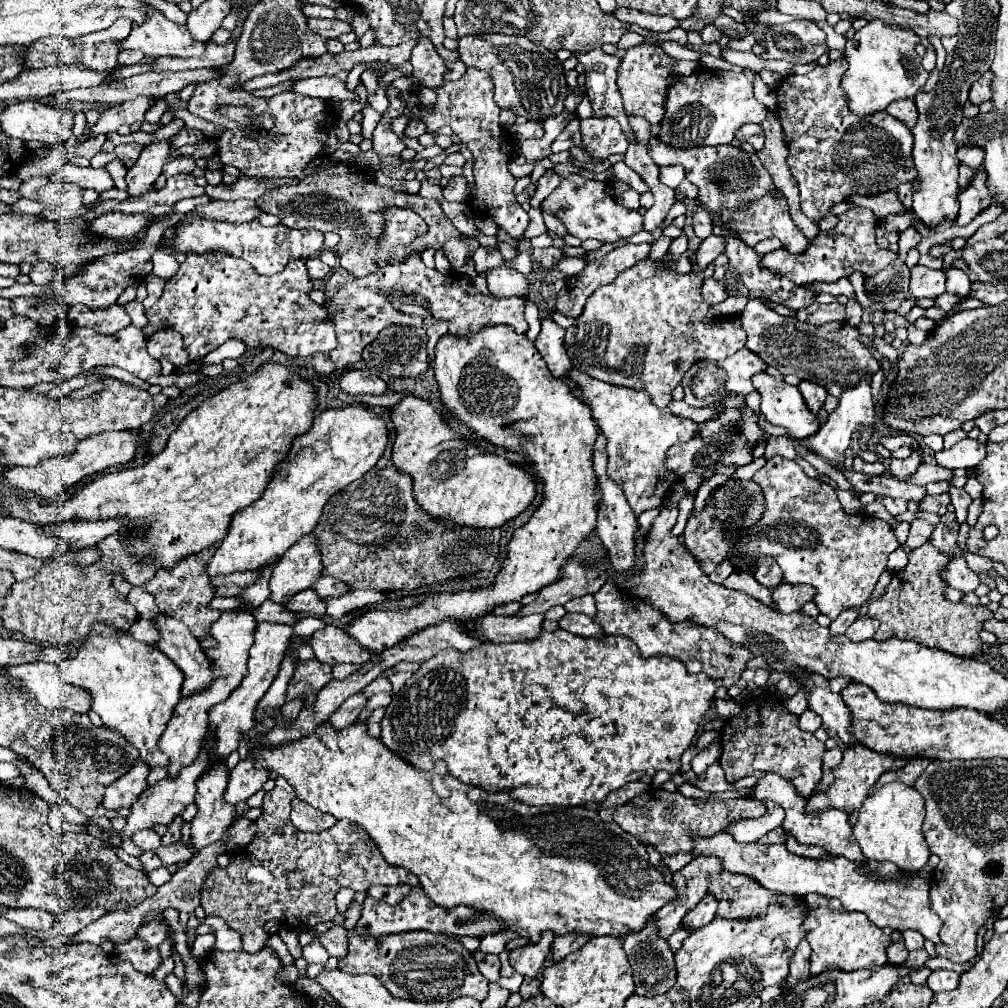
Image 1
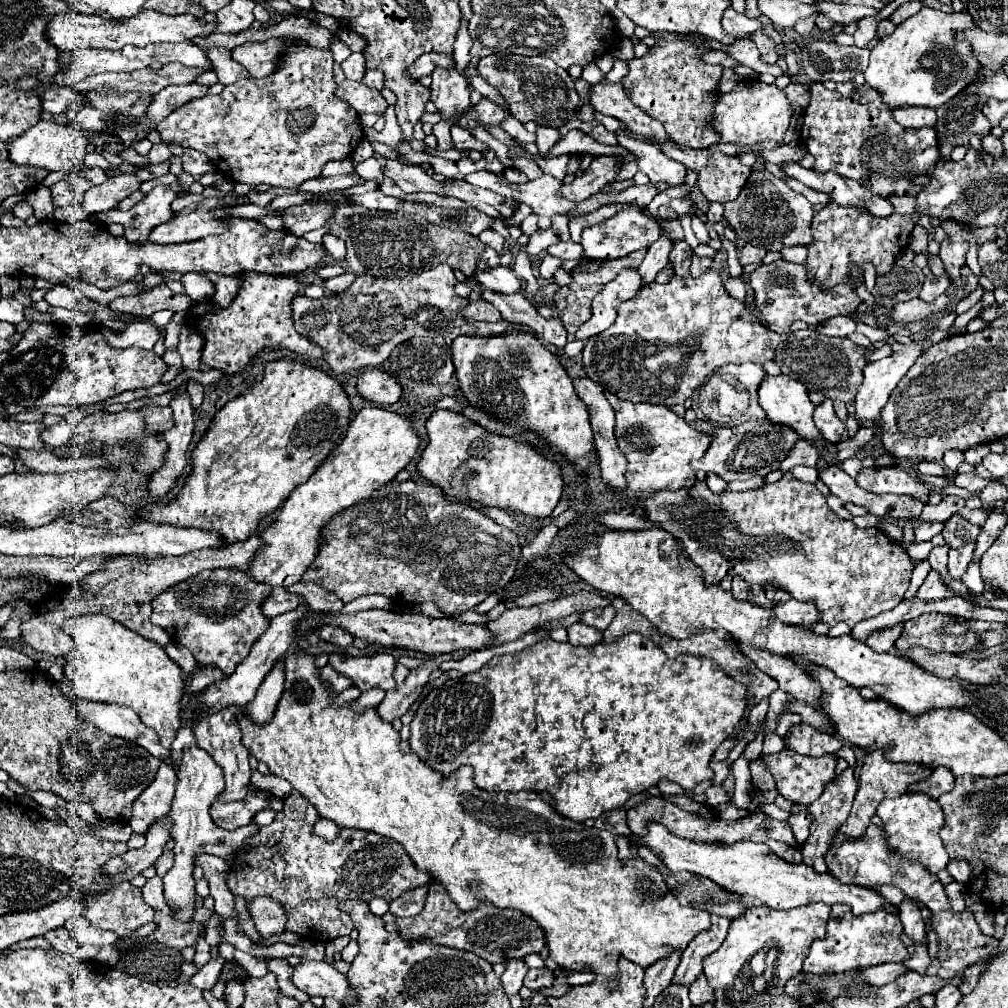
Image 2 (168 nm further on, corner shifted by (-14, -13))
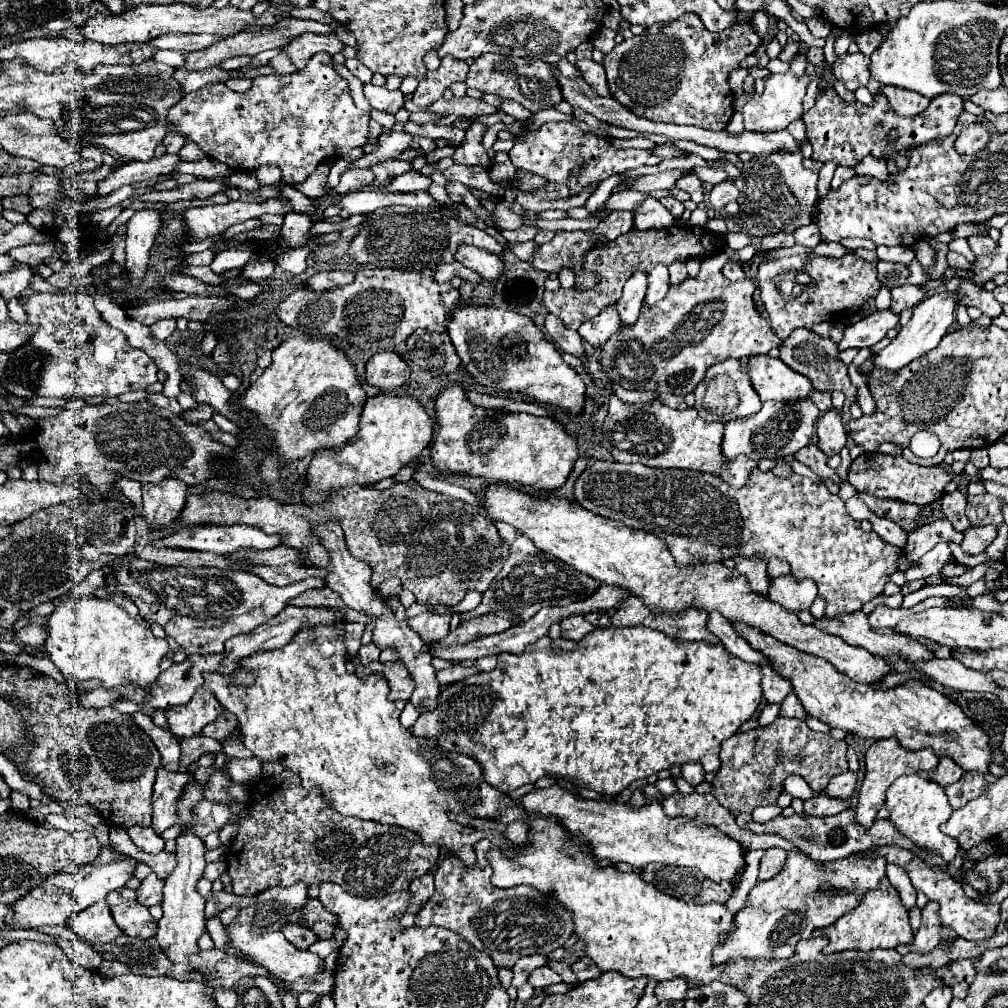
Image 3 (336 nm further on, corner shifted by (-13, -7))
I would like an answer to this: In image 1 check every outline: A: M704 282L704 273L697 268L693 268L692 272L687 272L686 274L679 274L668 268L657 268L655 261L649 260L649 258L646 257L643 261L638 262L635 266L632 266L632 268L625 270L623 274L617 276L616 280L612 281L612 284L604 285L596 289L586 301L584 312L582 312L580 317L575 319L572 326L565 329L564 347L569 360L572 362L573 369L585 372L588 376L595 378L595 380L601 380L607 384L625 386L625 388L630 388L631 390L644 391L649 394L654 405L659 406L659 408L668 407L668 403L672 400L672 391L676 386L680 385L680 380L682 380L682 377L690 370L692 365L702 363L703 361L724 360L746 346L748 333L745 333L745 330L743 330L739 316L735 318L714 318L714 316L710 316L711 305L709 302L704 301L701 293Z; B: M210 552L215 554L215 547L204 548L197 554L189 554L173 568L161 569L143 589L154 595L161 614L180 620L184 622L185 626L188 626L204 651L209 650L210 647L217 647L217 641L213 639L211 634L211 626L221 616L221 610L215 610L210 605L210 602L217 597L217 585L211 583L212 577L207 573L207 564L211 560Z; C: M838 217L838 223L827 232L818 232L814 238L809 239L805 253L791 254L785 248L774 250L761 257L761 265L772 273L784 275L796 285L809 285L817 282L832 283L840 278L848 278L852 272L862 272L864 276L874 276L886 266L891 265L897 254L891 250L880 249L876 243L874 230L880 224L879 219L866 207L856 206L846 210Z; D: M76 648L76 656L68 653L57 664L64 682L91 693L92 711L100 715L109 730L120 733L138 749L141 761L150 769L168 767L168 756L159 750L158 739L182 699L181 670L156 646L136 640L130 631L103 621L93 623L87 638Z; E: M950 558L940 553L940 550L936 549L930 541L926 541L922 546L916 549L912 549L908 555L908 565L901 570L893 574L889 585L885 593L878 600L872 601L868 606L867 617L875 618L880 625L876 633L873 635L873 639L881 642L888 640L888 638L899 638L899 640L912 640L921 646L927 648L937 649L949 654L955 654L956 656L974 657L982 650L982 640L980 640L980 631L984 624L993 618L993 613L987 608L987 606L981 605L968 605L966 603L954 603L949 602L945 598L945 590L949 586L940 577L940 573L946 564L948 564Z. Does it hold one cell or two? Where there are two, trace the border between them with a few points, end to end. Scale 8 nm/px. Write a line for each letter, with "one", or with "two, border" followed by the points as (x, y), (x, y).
A: one
B: one
C: one
D: one
E: one

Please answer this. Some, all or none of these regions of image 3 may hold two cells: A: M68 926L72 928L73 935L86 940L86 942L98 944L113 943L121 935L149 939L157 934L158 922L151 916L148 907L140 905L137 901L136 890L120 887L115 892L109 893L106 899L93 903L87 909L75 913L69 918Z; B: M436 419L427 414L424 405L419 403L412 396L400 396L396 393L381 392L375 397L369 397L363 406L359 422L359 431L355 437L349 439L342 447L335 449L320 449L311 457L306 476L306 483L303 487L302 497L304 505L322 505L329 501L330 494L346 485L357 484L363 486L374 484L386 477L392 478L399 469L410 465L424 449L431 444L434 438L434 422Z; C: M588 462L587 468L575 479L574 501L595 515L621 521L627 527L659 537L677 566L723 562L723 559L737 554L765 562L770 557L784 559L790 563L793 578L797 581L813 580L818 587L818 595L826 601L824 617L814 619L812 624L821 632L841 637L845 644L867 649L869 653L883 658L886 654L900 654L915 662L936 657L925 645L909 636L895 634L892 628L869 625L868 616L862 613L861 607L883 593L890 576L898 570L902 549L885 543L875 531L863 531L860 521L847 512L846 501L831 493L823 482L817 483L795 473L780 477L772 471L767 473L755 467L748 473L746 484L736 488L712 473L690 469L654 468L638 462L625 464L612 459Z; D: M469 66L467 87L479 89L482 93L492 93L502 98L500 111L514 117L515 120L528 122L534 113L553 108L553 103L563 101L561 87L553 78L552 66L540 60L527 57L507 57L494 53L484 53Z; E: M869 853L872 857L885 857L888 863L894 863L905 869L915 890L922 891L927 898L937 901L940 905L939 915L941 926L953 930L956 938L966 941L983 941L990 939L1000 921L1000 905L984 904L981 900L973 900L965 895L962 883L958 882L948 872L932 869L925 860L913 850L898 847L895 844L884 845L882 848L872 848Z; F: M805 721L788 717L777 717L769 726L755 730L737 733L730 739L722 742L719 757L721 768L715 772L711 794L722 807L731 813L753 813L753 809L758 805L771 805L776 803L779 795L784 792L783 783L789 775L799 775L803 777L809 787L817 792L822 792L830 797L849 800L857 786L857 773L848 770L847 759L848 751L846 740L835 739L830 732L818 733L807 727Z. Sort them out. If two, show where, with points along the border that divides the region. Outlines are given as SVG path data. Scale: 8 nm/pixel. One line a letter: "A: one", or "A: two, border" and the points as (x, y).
A: two, border (106, 899), (115, 924), (124, 933)
B: one
C: two, border (860, 610), (833, 617), (824, 617)
D: two, border (502, 98), (518, 102), (533, 114)
E: one
F: two, border (847, 770), (835, 775), (825, 785), (822, 792)

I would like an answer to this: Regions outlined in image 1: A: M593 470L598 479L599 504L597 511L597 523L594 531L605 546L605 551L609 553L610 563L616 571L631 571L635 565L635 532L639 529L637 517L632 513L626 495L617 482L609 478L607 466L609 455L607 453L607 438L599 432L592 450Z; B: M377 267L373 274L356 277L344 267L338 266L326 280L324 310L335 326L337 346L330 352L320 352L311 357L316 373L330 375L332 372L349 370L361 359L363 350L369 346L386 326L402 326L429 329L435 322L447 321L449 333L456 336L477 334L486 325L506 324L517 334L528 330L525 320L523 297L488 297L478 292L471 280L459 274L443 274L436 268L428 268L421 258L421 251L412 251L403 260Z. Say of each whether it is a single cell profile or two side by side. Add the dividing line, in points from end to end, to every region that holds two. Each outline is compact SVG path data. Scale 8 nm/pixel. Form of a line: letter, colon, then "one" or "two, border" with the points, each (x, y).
A: one
B: one

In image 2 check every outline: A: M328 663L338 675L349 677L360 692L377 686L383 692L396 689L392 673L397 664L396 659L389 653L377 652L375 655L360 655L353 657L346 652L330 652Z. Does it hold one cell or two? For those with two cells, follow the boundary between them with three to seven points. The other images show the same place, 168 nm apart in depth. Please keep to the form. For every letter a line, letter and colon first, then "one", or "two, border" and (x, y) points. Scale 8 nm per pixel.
A: one

